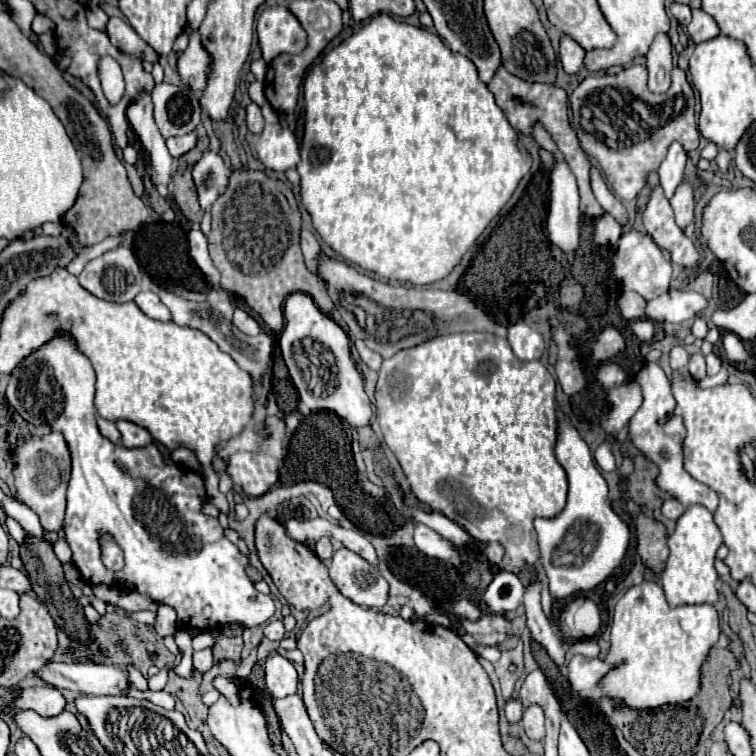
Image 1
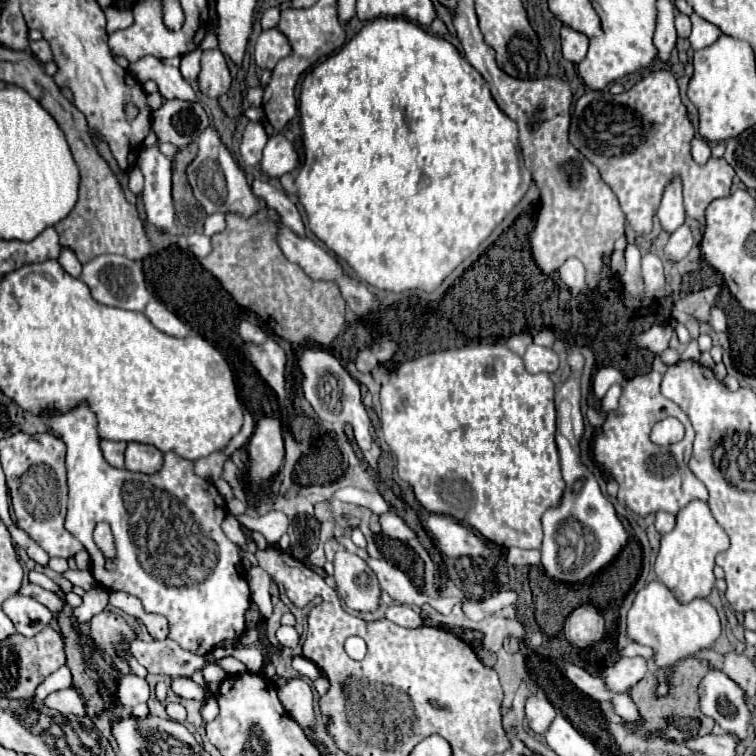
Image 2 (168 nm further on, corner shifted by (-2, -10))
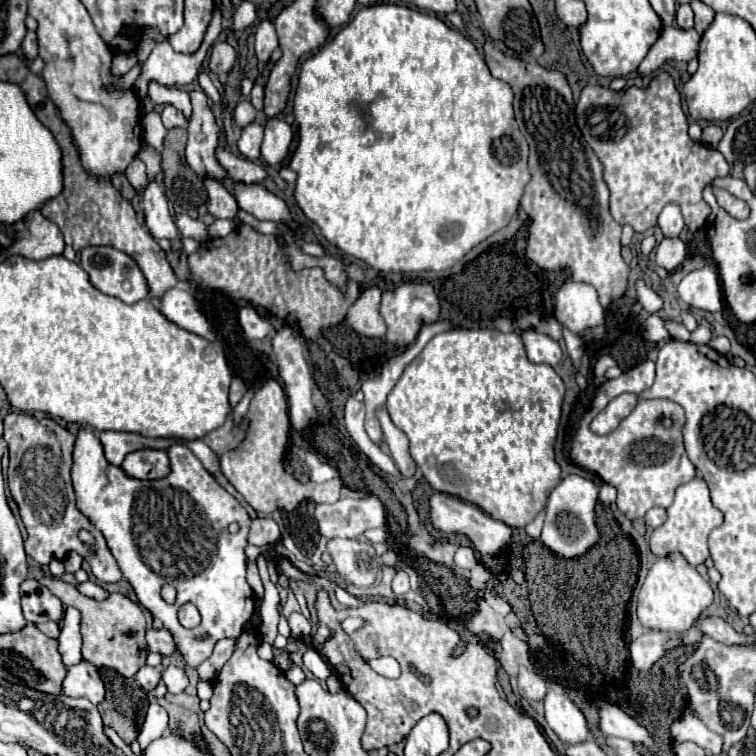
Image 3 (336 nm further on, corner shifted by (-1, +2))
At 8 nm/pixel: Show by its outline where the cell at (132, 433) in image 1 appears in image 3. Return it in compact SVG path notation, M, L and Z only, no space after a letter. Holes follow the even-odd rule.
M141 448L141 450L129 452L129 456L125 456L121 468L133 478L155 480L155 478L165 476L165 472L169 472L169 458L167 458L165 450Z

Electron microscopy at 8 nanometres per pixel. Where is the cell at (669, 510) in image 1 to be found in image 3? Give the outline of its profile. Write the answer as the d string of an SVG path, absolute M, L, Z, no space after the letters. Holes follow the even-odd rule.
M651 508L651 510L645 514L645 522L647 522L647 526L651 526L651 528L661 526L665 520L667 520L667 510L665 510L665 508Z

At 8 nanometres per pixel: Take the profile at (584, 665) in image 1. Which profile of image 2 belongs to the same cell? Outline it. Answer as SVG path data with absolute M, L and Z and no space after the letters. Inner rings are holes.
M642 656L620 658L616 664L602 670L602 678L610 690L624 692L630 690L634 684L638 684L646 672L648 672L646 658Z

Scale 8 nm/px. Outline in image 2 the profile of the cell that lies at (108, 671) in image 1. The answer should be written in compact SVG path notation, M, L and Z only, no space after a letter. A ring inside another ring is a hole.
M128 674L122 676L118 682L118 694L116 694L118 702L124 708L134 708L140 702L148 702L150 698L150 686L144 678L138 678L136 674Z

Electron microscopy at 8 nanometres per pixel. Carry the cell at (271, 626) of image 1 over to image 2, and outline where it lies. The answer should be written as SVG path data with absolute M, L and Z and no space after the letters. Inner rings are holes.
M280 626L276 636L278 636L280 644L286 646L286 648L296 648L300 644L300 634L296 632L294 626Z

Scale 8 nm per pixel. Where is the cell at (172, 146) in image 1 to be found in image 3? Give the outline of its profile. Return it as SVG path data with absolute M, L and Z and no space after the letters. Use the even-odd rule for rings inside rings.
M155 110L147 112L147 114L143 116L143 120L141 120L141 126L143 126L143 138L145 138L145 142L151 144L153 148L161 150L167 130L165 130L165 126L161 124L159 112L155 112Z

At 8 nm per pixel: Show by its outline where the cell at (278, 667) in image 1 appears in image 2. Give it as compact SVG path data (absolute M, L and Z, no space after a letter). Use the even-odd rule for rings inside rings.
M290 678L286 686L278 688L278 698L282 702L282 706L286 708L286 712L300 724L300 728L304 730L306 738L322 752L328 754L328 748L314 738L314 724L316 724L316 712L314 712L314 694L312 688L306 680L300 678Z

